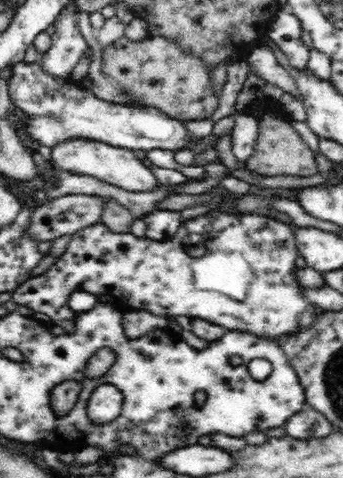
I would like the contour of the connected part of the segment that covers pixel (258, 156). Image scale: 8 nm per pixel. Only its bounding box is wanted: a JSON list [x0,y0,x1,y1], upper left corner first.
[243,100,317,177]

